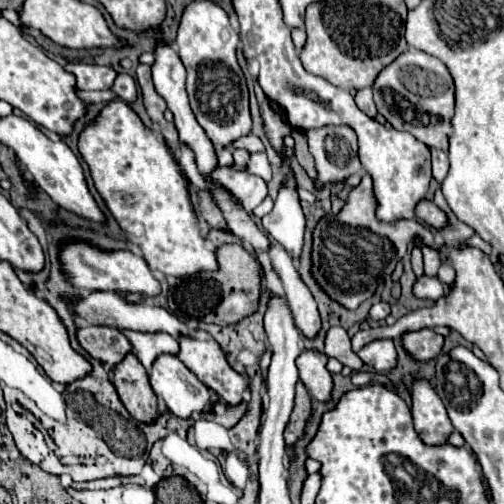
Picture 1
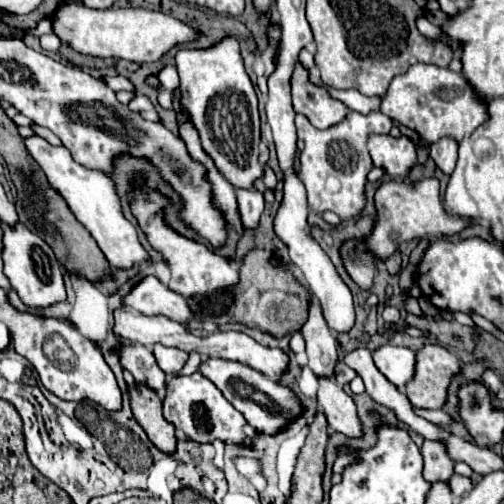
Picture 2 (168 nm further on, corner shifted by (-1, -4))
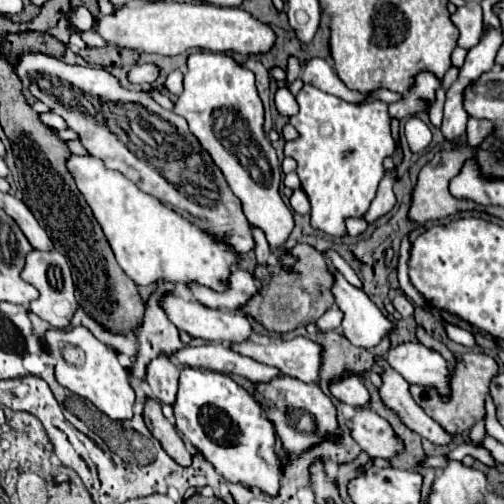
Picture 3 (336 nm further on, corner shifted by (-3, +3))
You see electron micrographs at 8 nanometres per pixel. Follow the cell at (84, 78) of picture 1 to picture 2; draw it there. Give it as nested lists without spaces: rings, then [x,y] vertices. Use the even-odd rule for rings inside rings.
[[[120,75],[102,77],[102,81],[104,81],[112,91],[134,91],[134,85],[132,85],[126,77],[120,77]]]

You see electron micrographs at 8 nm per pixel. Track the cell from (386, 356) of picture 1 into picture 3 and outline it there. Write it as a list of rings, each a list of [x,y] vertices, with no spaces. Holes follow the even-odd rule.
[[[404,342],[390,348],[386,360],[398,374],[406,378],[408,384],[434,388],[442,398],[450,396],[452,368],[438,352],[416,342]]]

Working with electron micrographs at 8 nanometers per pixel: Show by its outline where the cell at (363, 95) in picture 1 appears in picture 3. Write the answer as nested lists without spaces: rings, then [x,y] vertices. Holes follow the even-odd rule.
[[[306,84],[296,96],[300,112],[290,116],[288,122],[298,130],[298,138],[286,142],[284,154],[298,162],[296,174],[300,176],[302,190],[308,194],[312,210],[312,228],[330,236],[344,238],[346,220],[362,218],[376,196],[376,188],[384,178],[382,162],[394,152],[390,134],[388,106],[380,100],[366,104],[348,104],[338,96],[322,92]]]

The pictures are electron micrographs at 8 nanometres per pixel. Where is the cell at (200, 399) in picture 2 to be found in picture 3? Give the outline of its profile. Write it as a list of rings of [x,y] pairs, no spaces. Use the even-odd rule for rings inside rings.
[[[184,366],[180,372],[178,404],[174,404],[174,416],[178,432],[190,440],[228,482],[242,484],[246,488],[258,488],[268,496],[278,496],[282,466],[274,452],[274,426],[262,414],[262,408],[252,398],[252,394],[236,384],[230,376]]]

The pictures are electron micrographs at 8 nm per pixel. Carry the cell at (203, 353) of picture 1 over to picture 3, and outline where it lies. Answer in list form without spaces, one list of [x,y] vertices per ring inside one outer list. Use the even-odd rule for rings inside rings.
[[[278,376],[278,380],[272,380],[270,384],[256,384],[254,398],[262,404],[268,420],[276,426],[284,448],[294,456],[302,456],[328,438],[342,438],[342,430],[336,418],[336,406],[318,384],[306,384],[292,376]]]

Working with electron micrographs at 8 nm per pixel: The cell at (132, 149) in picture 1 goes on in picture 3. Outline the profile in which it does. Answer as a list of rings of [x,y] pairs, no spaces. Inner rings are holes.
[[[238,270],[230,278],[230,288],[226,292],[214,292],[198,284],[192,284],[190,290],[196,296],[196,300],[200,300],[204,306],[214,308],[214,310],[222,308],[222,310],[234,312],[234,310],[240,310],[258,292],[258,286],[256,286],[256,280],[248,272]]]

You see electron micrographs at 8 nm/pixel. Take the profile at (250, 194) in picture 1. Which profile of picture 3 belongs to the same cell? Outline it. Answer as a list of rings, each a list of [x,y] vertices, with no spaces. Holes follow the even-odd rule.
[[[254,228],[254,240],[256,240],[256,258],[260,266],[268,266],[268,258],[270,258],[270,246],[266,244],[266,236],[262,236],[262,232],[258,232],[258,228]]]

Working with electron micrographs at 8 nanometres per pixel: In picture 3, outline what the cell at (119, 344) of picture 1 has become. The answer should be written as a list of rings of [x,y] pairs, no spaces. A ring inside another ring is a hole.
[[[158,356],[148,366],[146,380],[148,380],[154,396],[158,400],[162,400],[162,404],[174,406],[176,392],[178,392],[178,376],[180,376],[180,368],[174,366],[170,358]]]

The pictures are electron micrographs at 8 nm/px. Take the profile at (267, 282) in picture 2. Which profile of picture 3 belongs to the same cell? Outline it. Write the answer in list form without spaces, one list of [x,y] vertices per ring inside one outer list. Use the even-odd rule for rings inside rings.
[[[296,244],[290,252],[298,256],[298,272],[294,272],[294,276],[286,276],[286,272],[282,272],[282,276],[274,274],[268,286],[262,286],[262,294],[254,296],[254,300],[250,300],[250,304],[244,308],[244,312],[260,322],[268,332],[284,334],[300,324],[316,322],[334,304],[334,270],[326,256],[308,244]]]

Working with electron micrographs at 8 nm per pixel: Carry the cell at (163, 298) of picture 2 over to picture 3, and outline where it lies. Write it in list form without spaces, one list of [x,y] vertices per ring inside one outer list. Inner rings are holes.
[[[174,294],[164,298],[164,308],[174,326],[182,332],[188,332],[192,338],[234,344],[250,340],[256,334],[248,316],[244,314],[212,310],[198,302],[186,302]]]

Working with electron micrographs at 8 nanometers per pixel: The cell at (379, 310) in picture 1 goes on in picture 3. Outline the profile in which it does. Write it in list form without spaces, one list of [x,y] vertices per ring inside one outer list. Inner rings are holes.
[[[398,294],[398,296],[394,298],[394,308],[396,308],[404,318],[408,318],[408,316],[414,314],[414,306],[412,306],[412,302],[410,302],[404,294]]]

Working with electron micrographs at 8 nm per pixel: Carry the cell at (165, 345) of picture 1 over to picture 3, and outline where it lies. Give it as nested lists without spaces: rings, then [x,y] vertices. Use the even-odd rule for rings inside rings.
[[[204,344],[204,346],[186,346],[178,350],[176,360],[184,366],[206,368],[220,374],[240,376],[250,382],[270,382],[282,372],[278,368],[260,364],[248,356],[242,356],[230,348],[230,344]]]

